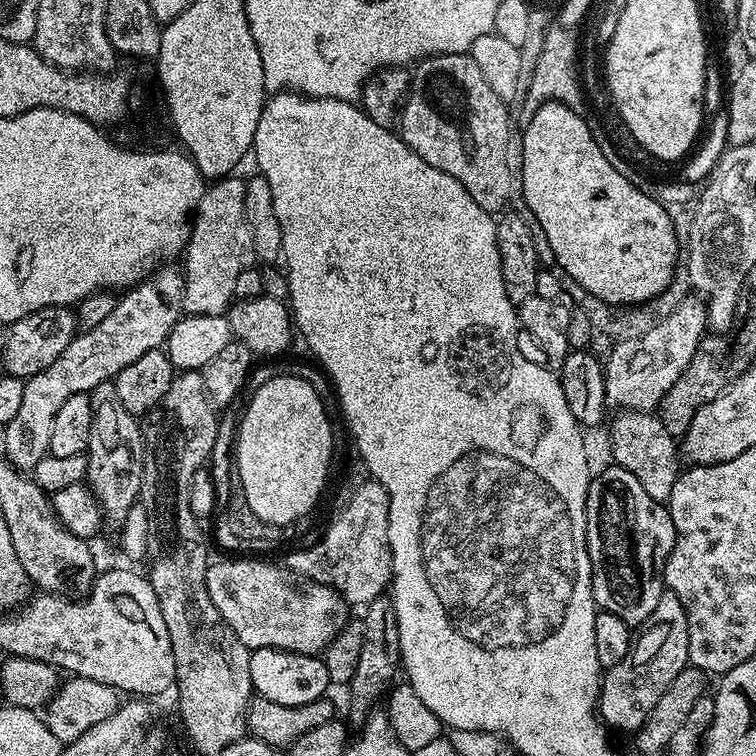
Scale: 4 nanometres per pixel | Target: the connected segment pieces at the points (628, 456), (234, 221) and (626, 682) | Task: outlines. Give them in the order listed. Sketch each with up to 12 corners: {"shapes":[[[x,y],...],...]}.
{"shapes":[[[651,411],[612,420],[615,467],[667,502],[682,471],[677,437]],[[209,183],[183,257],[184,312],[223,316],[256,260],[246,183]],[[664,591],[603,673],[598,715],[634,734],[688,662],[682,602]]]}

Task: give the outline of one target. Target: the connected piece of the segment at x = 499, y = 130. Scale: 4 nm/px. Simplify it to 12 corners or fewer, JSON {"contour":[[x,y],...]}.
{"contour":[[471,55],[411,69],[398,135],[493,214],[509,105]]}

